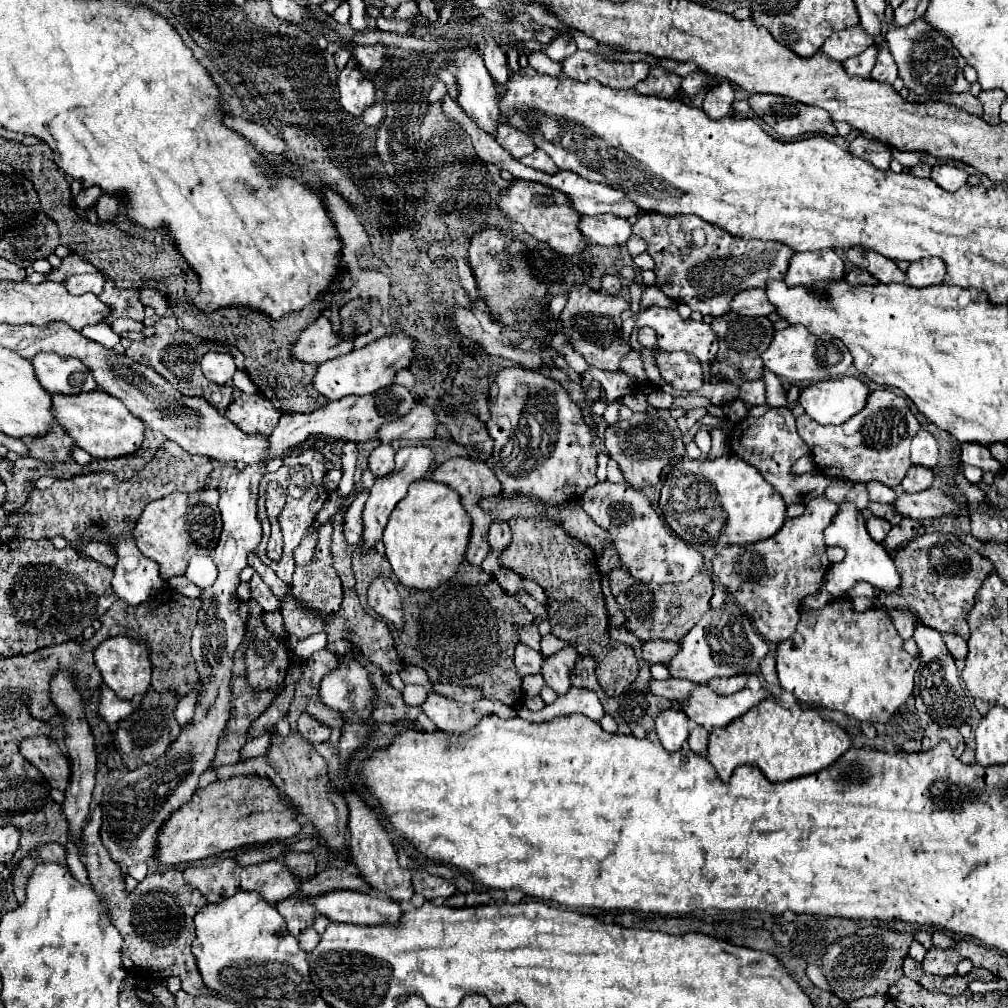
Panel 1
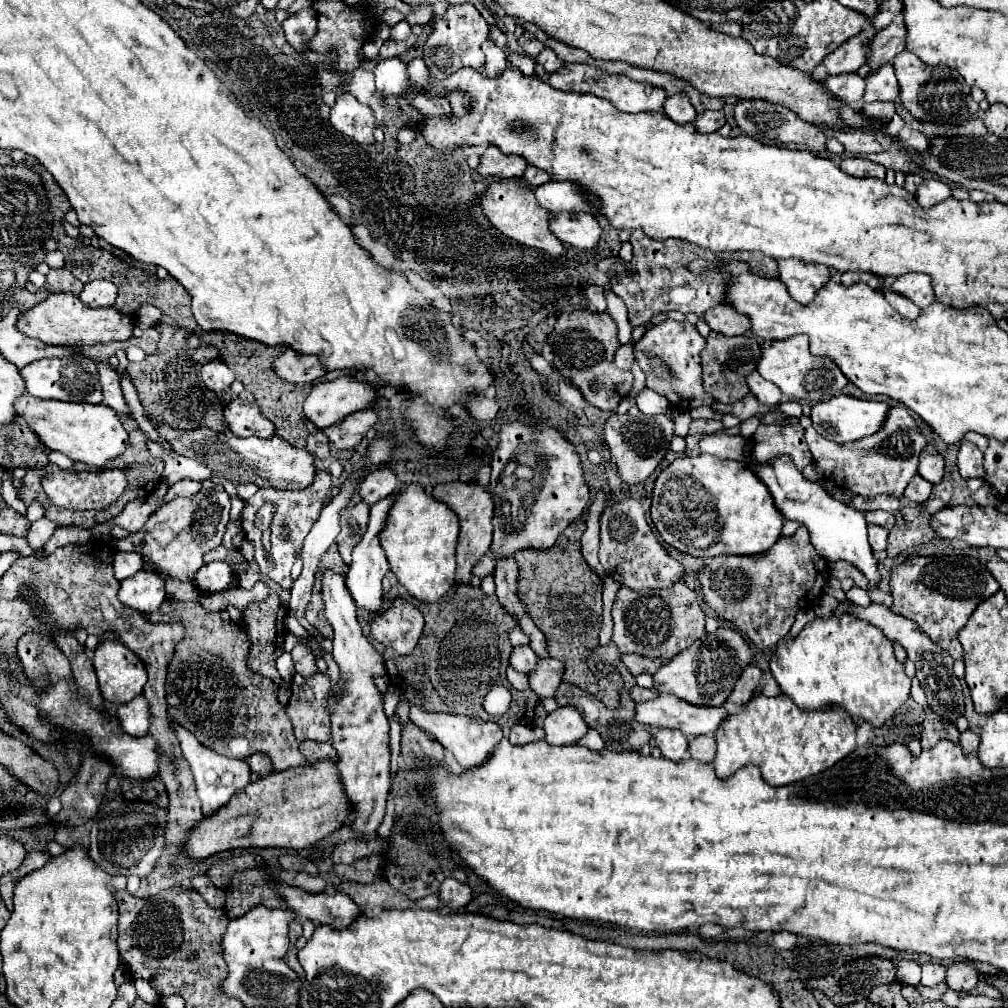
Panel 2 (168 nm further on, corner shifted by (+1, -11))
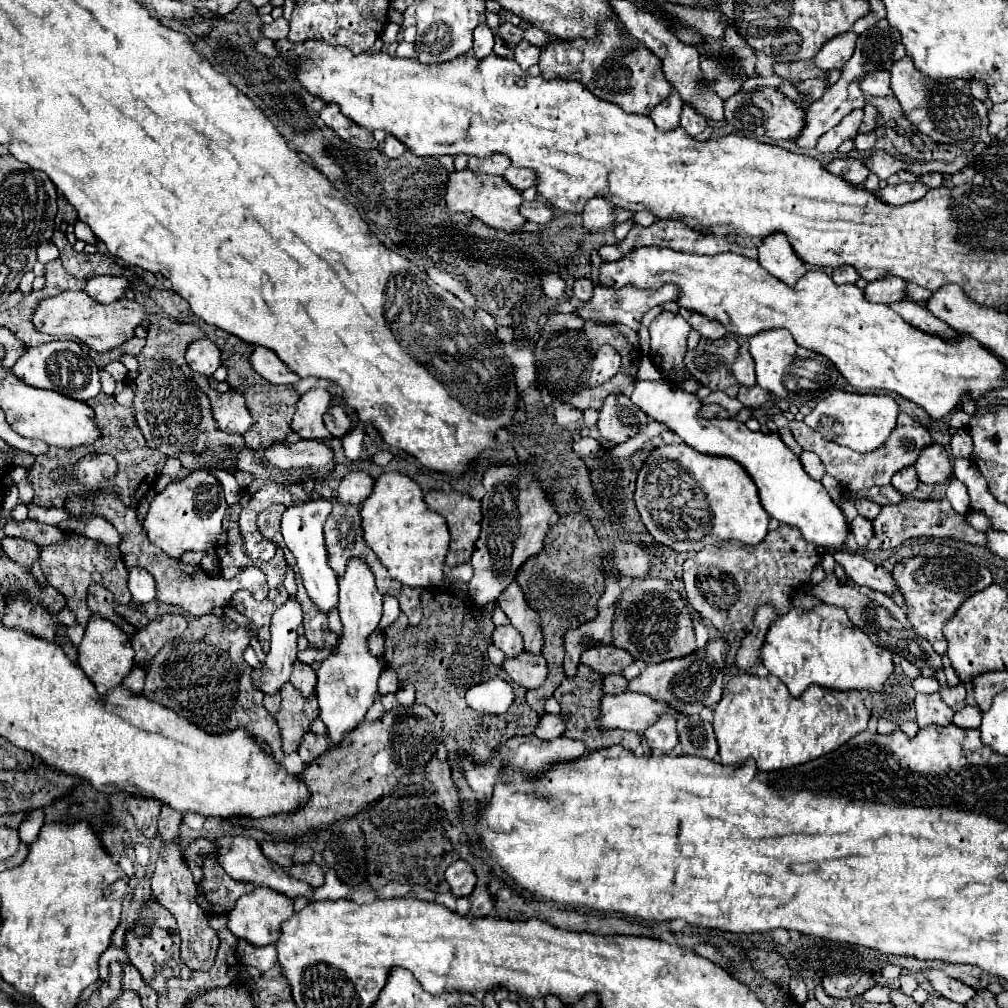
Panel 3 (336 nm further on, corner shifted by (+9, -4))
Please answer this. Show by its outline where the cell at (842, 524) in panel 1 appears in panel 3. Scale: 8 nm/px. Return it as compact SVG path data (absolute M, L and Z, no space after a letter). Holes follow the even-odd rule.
M662 379L638 381L630 399L652 419L666 423L668 429L680 435L682 441L696 451L708 455L724 455L738 461L756 483L762 507L770 517L778 519L780 523L798 527L806 541L818 545L824 551L836 551L846 545L850 523L846 521L842 509L832 501L822 483L812 479L802 469L800 459L782 443L778 433L750 431L744 423L738 423L734 419L702 419L696 415L700 409L700 399Z

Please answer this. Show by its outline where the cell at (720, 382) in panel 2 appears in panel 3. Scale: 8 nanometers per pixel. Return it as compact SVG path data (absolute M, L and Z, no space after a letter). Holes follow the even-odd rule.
M734 335L722 339L700 339L698 347L686 353L688 371L698 383L712 391L724 391L728 397L736 397L740 385L732 377L732 363L738 357L738 341Z

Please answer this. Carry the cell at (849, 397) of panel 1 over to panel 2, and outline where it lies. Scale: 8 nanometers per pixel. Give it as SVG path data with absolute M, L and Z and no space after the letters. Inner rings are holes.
M836 396L836 398L830 398L826 402L820 402L816 406L812 406L812 422L814 422L814 428L826 436L828 440L832 442L838 442L838 444L848 444L848 442L856 442L856 440L862 440L864 436L872 436L880 430L880 424L884 424L886 416L888 416L888 404L886 402L872 402L872 400L858 400L858 398L852 398L852 396Z

